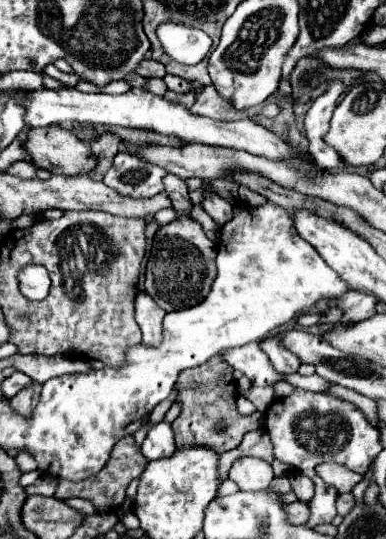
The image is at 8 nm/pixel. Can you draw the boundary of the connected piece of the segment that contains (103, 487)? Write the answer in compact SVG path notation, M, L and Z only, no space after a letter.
M124 436L114 448L112 448L112 454L110 454L110 462L96 474L96 476L90 476L88 480L60 480L58 482L58 488L56 488L56 498L60 500L68 500L68 498L88 498L96 504L98 512L116 512L122 502L124 502L124 496L126 496L126 488L130 484L130 480L134 480L136 476L140 476L146 468L148 460L142 456L142 452L136 448L136 442L132 436Z

